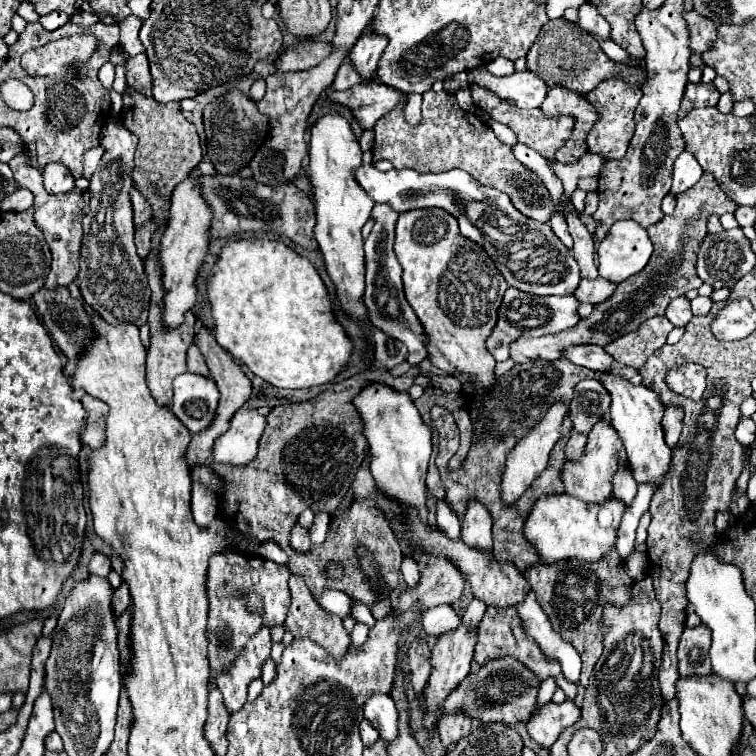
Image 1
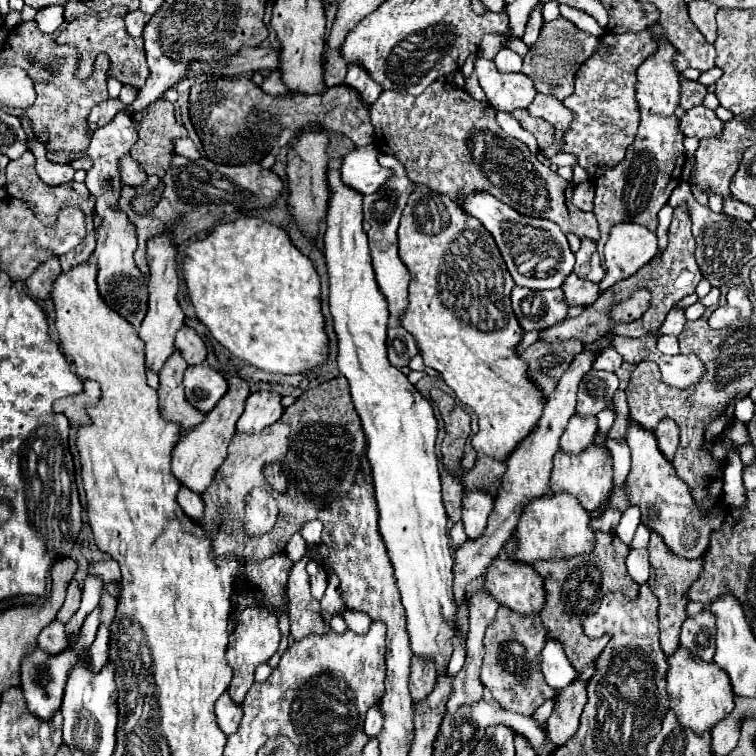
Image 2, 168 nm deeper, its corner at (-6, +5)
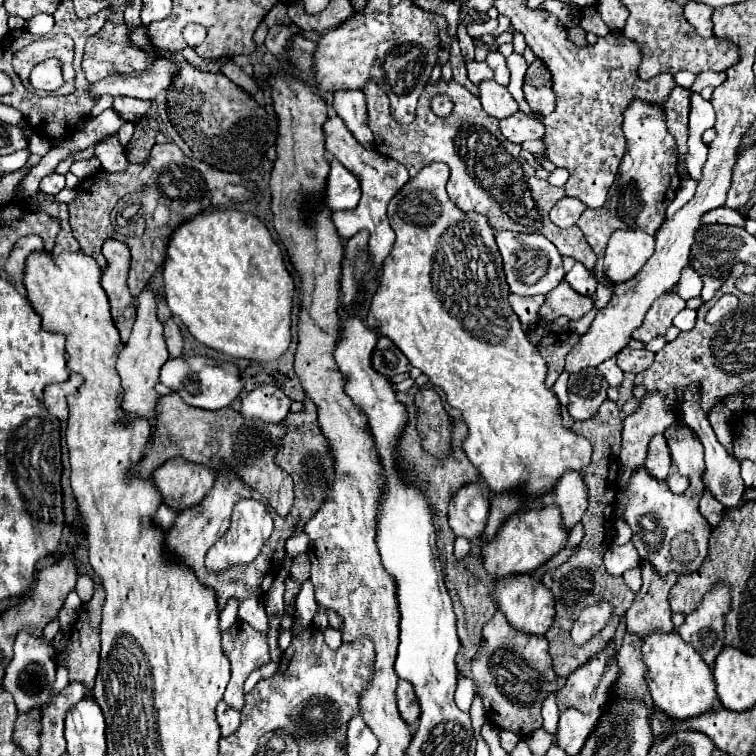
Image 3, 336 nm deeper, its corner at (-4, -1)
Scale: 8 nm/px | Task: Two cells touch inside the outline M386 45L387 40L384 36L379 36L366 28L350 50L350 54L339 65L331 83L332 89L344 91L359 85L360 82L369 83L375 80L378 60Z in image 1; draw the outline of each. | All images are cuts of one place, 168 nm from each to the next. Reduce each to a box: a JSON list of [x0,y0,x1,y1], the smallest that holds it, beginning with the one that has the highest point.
[[346,28,387,83],[331,59,363,91]]

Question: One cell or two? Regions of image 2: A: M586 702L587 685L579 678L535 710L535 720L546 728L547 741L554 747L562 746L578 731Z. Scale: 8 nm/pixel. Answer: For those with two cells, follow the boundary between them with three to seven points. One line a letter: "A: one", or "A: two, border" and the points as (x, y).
A: two, border (555, 698), (552, 711), (544, 723), (545, 726)

